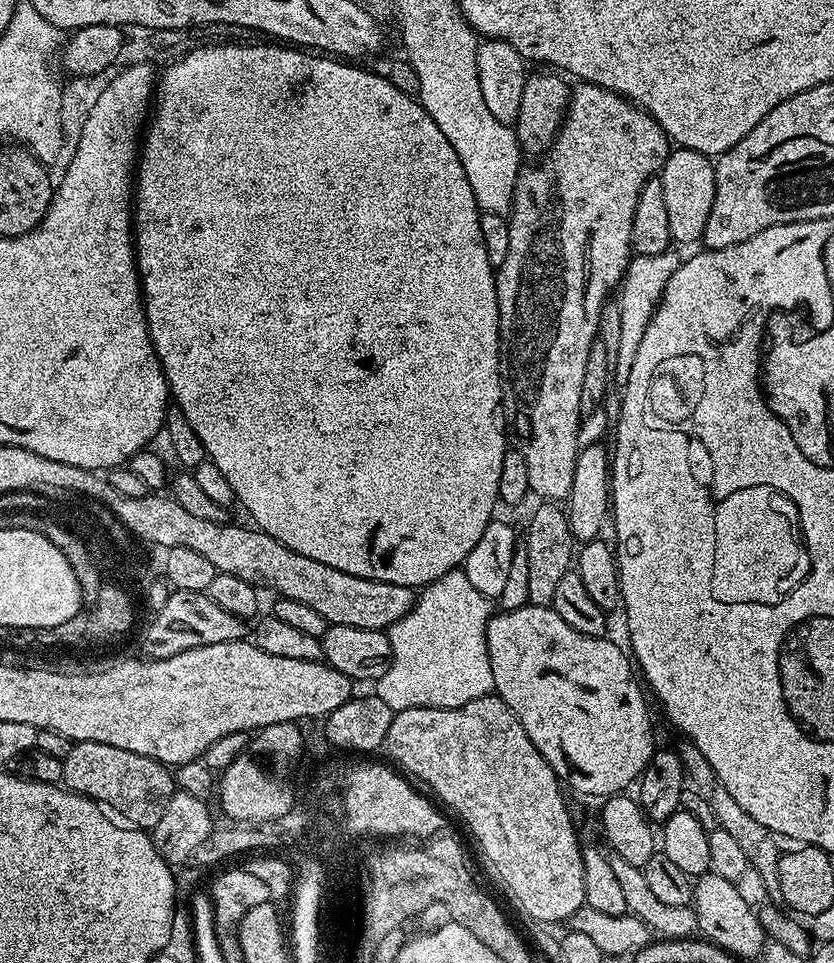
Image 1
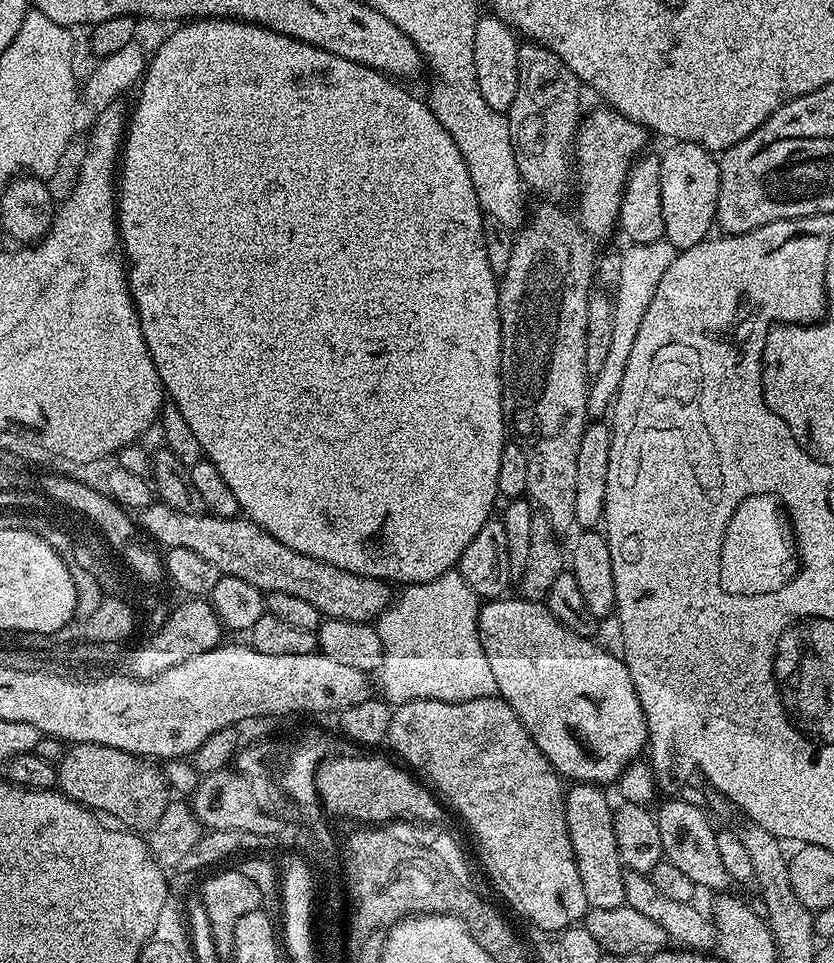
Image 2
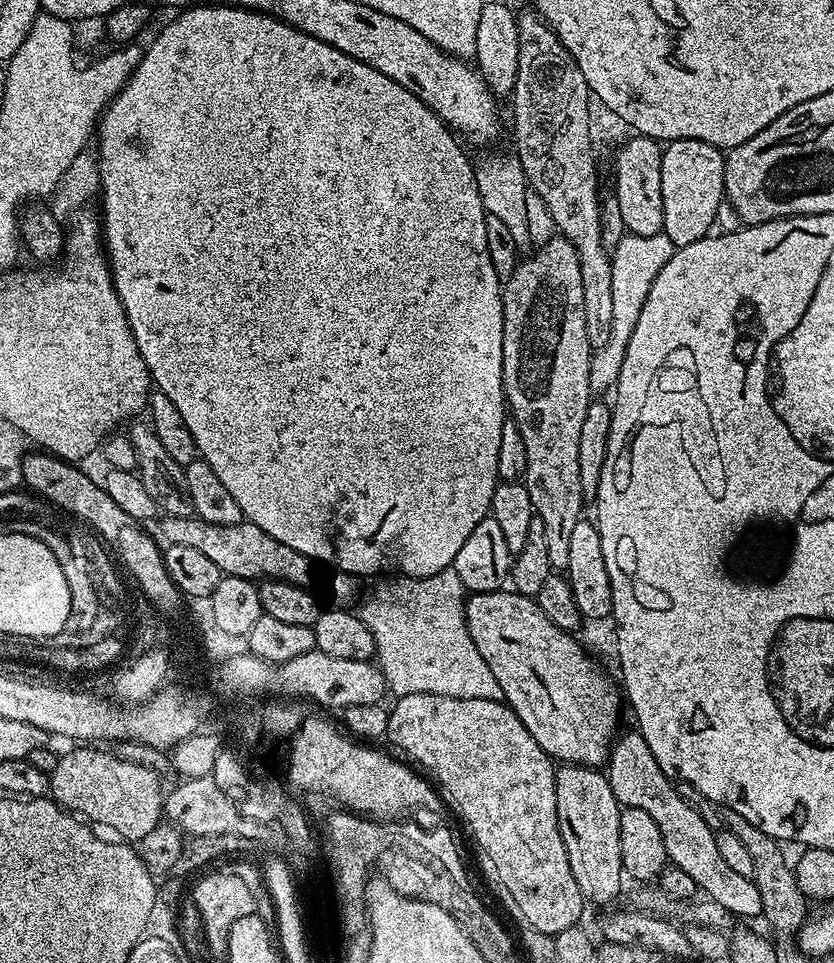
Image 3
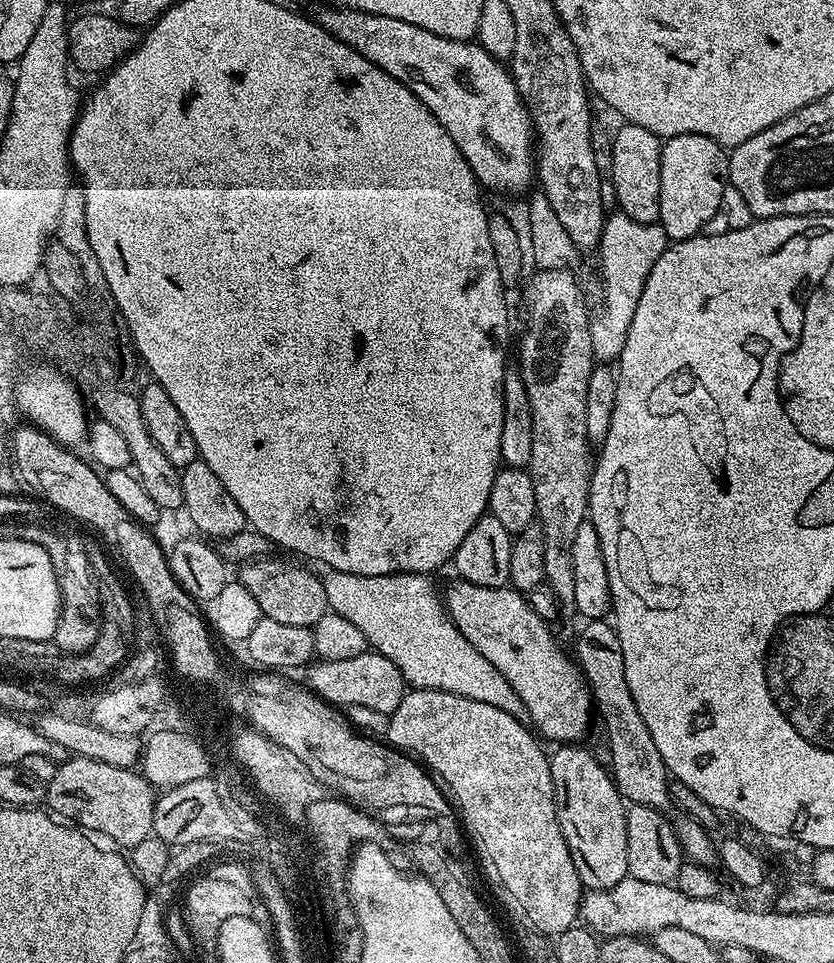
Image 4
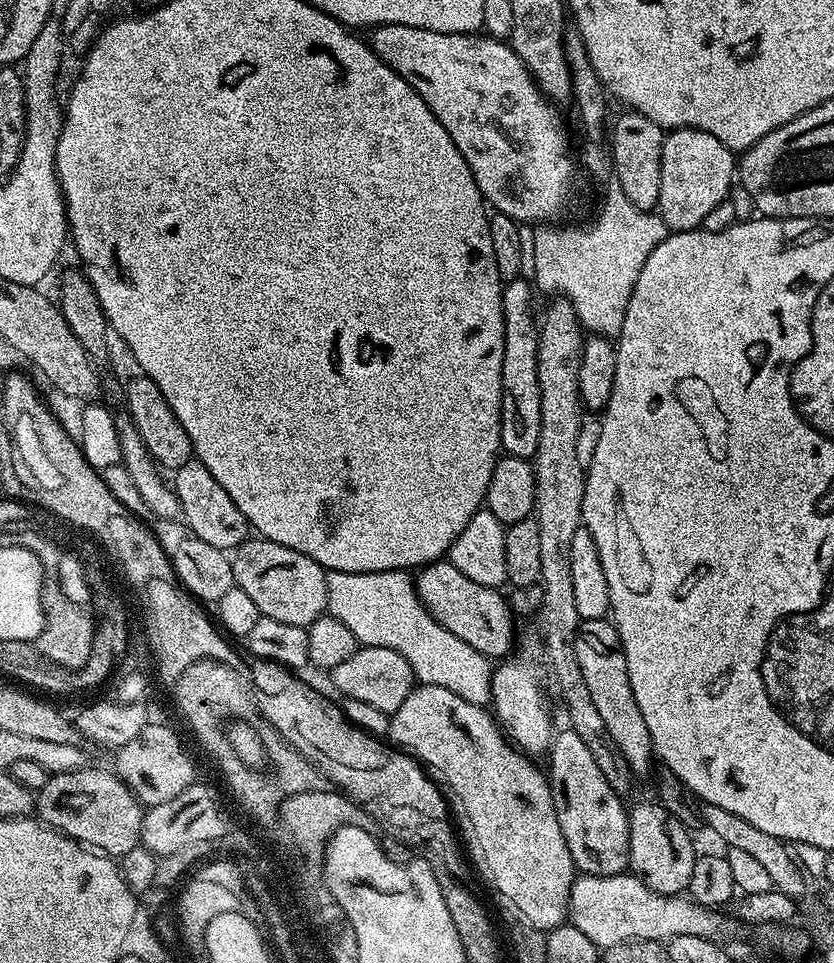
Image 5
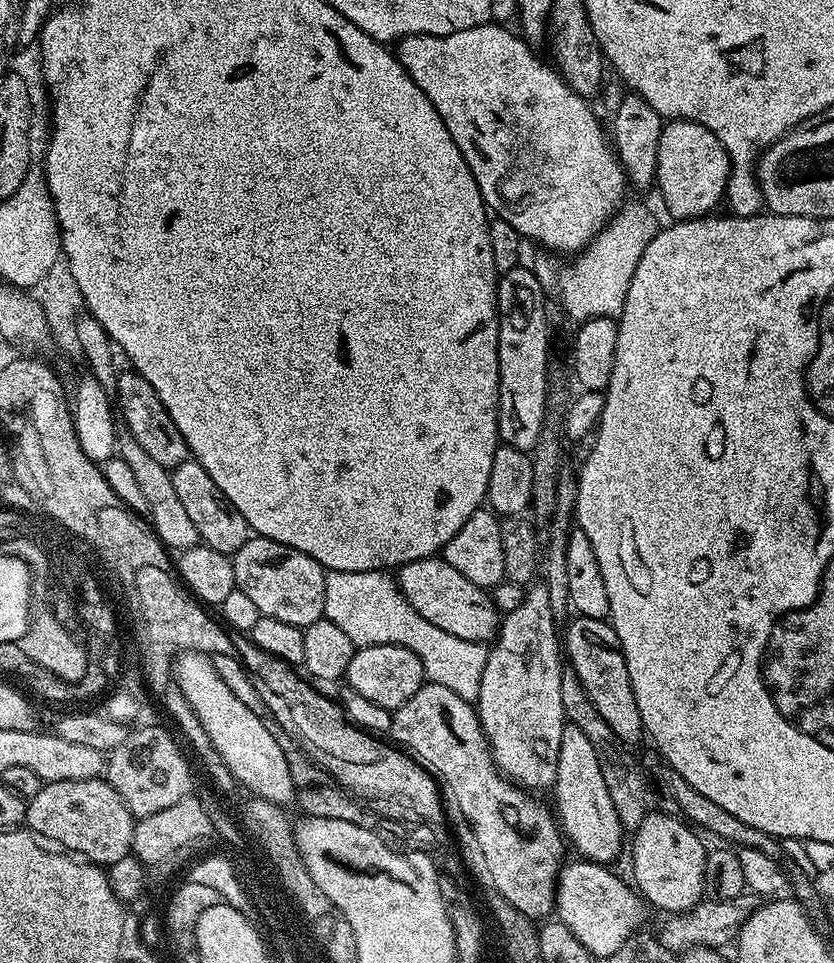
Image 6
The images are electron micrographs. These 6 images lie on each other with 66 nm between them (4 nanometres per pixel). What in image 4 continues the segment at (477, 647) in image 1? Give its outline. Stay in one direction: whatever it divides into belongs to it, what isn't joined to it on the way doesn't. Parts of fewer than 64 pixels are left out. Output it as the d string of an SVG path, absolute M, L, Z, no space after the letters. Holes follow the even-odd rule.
M325 571L322 576L323 584L331 611L337 612L342 618L350 618L358 630L368 640L371 651L380 652L404 675L405 685L412 688L429 688L430 690L442 690L450 694L458 694L466 698L474 698L474 702L490 702L490 706L498 706L498 710L506 710L511 716L523 717L525 715L522 702L518 694L506 682L506 678L454 626L454 622L448 616L445 601L436 593L432 585L433 577L423 572L398 572L394 571L385 576L359 576L358 574L346 574L345 572Z

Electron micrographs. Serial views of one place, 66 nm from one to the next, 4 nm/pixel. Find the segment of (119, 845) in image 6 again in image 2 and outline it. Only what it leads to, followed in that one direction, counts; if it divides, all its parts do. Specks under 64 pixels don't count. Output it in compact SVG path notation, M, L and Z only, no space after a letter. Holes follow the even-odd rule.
M74 744L65 751L58 765L58 788L74 802L105 817L113 816L125 829L140 834L147 833L162 818L162 810L170 802L163 771L151 759L101 744Z

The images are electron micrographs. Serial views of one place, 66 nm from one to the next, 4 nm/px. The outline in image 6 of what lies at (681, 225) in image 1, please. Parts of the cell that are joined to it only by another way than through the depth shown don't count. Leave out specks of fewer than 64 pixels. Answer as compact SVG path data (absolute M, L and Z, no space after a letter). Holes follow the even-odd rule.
M670 120L658 138L658 166L655 187L660 188L664 208L673 221L697 220L713 211L716 203L725 199L728 175L732 164L726 150L706 126L693 120Z

